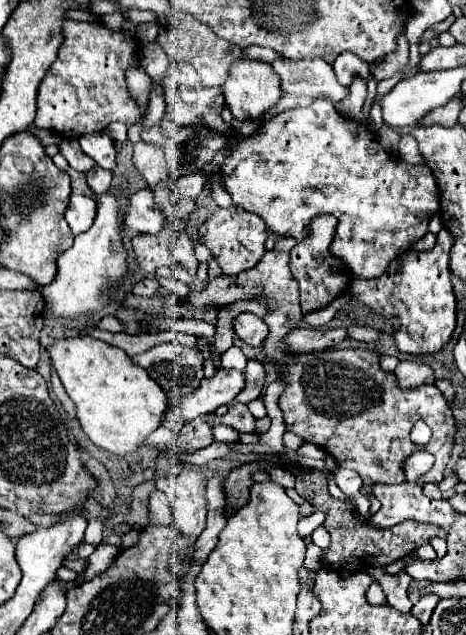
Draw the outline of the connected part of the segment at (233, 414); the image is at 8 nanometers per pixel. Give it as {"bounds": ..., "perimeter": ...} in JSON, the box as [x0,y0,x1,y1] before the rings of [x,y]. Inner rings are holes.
{"bounds":[214,403,256,433],"perimeter":[[[231,403],[228,413],[224,417],[215,417],[214,422],[224,425],[232,425],[238,433],[256,433],[256,423],[252,413],[242,403]]]}

